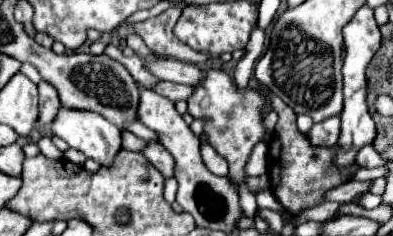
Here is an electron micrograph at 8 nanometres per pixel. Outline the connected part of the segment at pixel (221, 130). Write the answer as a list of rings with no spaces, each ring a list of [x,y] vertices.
[[[205,70],[205,76],[199,80],[199,84],[195,86],[193,94],[187,98],[189,104],[189,114],[193,118],[209,118],[209,124],[205,126],[205,132],[209,136],[209,144],[221,154],[225,156],[225,160],[229,162],[229,176],[233,180],[239,182],[239,204],[241,210],[247,218],[255,216],[257,204],[255,204],[255,196],[253,192],[249,192],[243,184],[245,172],[243,166],[253,150],[253,146],[263,138],[265,130],[263,130],[263,116],[261,116],[261,108],[265,104],[265,96],[259,90],[239,90],[235,86],[235,82],[223,72],[223,70]]]

